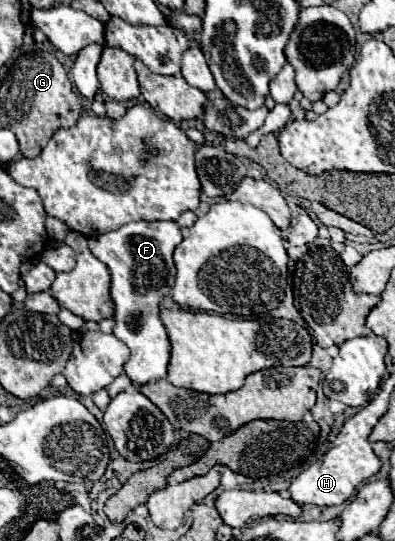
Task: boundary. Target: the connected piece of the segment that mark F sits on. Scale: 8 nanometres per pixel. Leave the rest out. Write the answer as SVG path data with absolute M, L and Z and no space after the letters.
M171 220L129 222L119 230L87 240L91 254L111 272L111 296L115 302L117 322L113 334L125 342L131 352L123 368L135 386L143 386L167 376L171 346L167 330L159 320L159 304L171 292L175 282L173 250L181 240L181 228Z

